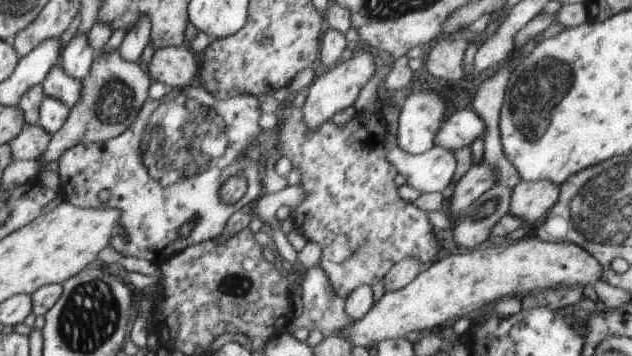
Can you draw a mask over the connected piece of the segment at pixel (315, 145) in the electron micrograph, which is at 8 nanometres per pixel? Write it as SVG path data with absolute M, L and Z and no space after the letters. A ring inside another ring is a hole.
M385 78L378 85L378 100L382 106L376 111L357 112L356 116L346 124L334 124L331 120L318 126L314 132L308 130L304 122L304 112L301 107L286 104L282 110L280 120L282 122L280 133L272 129L262 130L256 144L250 146L244 154L244 158L254 160L260 164L260 156L269 158L273 151L292 162L292 168L301 172L301 180L298 186L304 188L306 198L300 206L291 209L294 221L294 230L301 232L308 242L317 242L322 250L318 266L326 272L330 284L333 284L334 294L342 300L348 298L354 290L361 286L374 286L378 284L386 273L400 260L404 258L418 258L423 263L433 263L447 252L441 244L440 238L434 233L432 223L426 211L419 209L412 202L402 200L398 194L398 188L394 178L399 174L396 166L386 158L386 135L388 129L384 118L383 108L386 102L392 102L401 107L408 95L417 88L416 82L406 86L404 90L386 92L384 88Z

